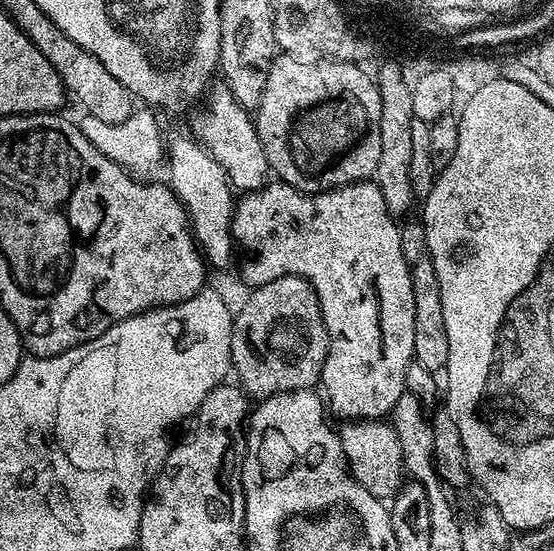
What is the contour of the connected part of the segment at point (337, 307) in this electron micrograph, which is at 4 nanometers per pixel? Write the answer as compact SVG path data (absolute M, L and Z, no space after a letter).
M353 180L350 184L342 184L339 188L328 188L324 192L305 194L294 186L283 182L266 182L252 192L243 193L235 201L232 209L232 239L238 249L238 264L240 260L240 276L252 288L261 288L266 282L274 282L274 278L283 276L301 276L314 290L320 303L322 322L328 335L328 353L322 366L320 384L324 388L323 395L327 403L336 407L336 412L345 421L379 420L387 417L392 411L394 402L402 398L405 392L404 379L406 370L414 362L414 286L412 285L412 270L406 258L402 258L402 242L400 241L400 224L397 217L390 214L386 206L386 198L382 198L382 190L372 180Z

